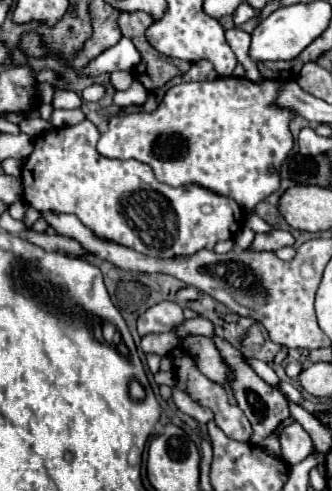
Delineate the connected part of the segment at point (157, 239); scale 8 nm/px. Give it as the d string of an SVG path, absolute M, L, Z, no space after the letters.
M82 121L78 125L52 129L34 141L34 151L22 163L22 201L50 213L72 213L76 215L96 237L104 241L112 241L124 247L130 247L142 255L170 259L170 257L188 257L200 249L212 249L218 241L234 239L242 229L244 211L234 203L234 199L226 199L222 195L214 195L202 187L170 187L160 183L150 167L130 161L106 159L98 155L98 129L90 121Z

